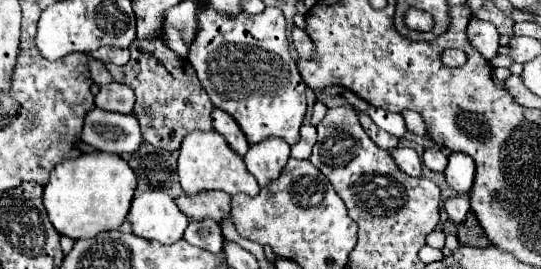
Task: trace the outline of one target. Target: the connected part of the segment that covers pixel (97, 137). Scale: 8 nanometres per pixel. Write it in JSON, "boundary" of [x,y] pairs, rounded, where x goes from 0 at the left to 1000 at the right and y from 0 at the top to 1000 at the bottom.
{"boundary":[[[187,401],[157,431],[150,520],[201,572],[246,572],[264,535],[264,498],[250,424],[216,424]]]}

